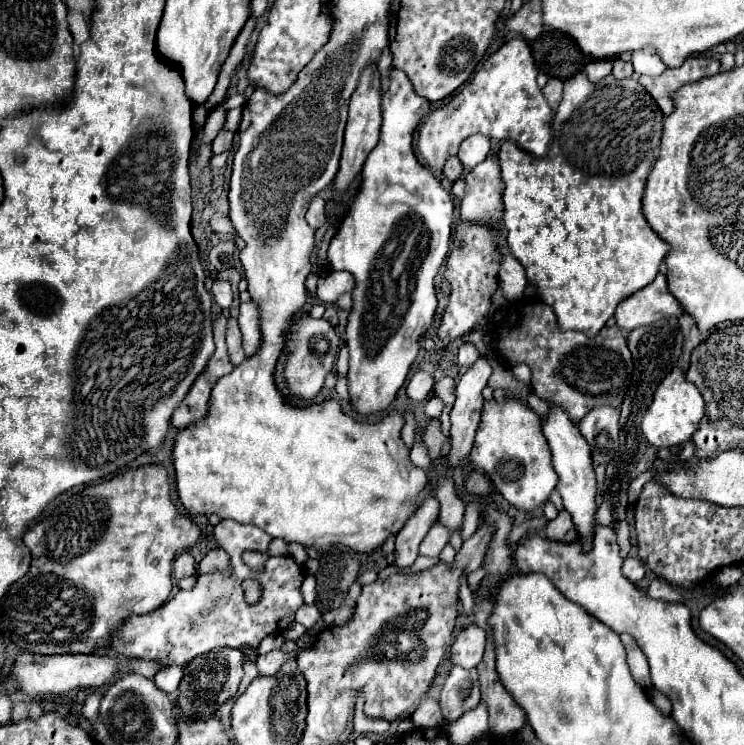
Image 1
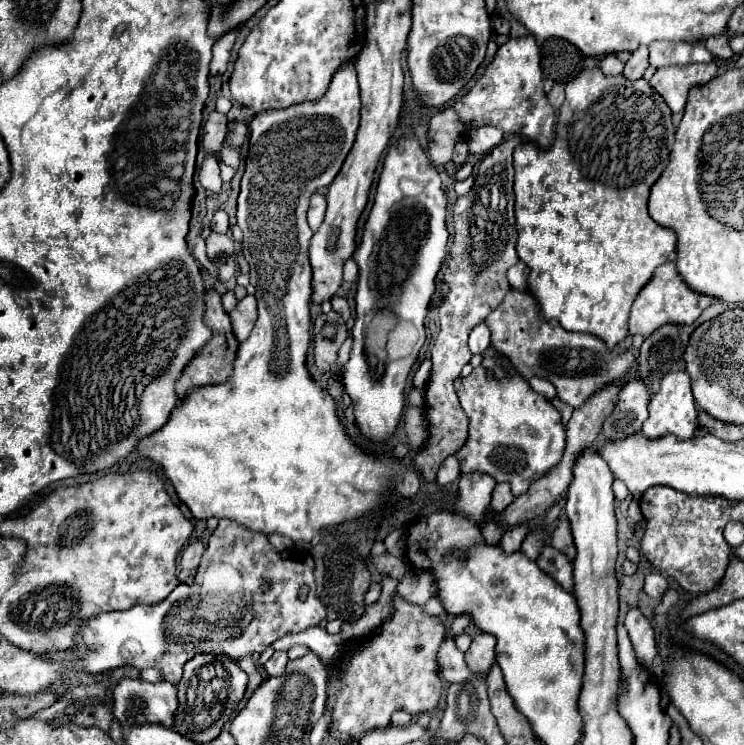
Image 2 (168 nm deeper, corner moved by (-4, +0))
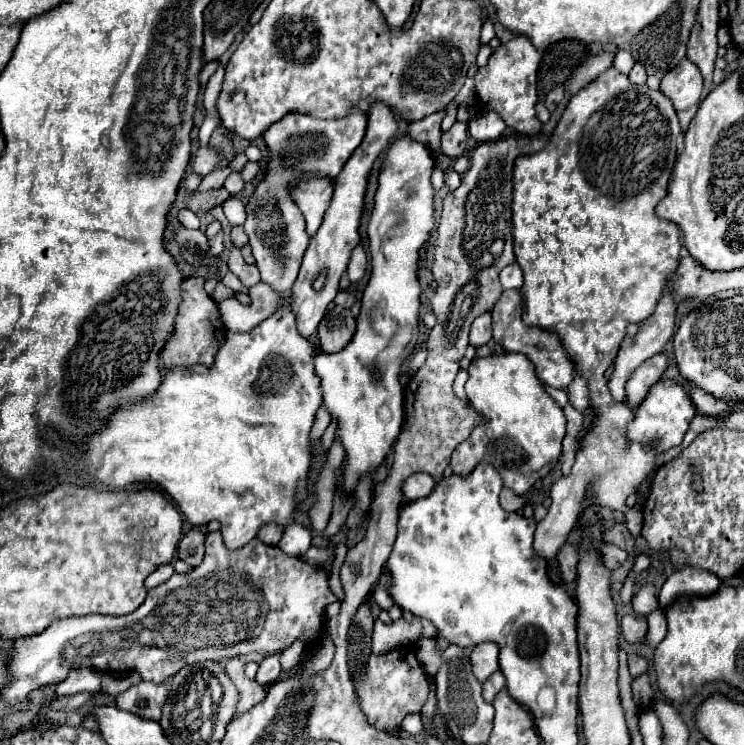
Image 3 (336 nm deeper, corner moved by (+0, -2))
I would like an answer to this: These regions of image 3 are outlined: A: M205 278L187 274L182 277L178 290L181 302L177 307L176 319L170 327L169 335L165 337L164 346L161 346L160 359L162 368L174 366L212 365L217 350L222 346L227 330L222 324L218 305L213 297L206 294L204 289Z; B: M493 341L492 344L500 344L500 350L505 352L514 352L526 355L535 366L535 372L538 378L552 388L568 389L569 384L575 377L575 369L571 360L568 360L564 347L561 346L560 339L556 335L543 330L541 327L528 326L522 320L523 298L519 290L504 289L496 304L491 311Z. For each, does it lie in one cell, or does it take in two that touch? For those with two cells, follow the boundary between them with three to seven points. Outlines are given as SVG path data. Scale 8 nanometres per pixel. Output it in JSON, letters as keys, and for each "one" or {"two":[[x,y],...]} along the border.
{"A":"one","B":"one"}

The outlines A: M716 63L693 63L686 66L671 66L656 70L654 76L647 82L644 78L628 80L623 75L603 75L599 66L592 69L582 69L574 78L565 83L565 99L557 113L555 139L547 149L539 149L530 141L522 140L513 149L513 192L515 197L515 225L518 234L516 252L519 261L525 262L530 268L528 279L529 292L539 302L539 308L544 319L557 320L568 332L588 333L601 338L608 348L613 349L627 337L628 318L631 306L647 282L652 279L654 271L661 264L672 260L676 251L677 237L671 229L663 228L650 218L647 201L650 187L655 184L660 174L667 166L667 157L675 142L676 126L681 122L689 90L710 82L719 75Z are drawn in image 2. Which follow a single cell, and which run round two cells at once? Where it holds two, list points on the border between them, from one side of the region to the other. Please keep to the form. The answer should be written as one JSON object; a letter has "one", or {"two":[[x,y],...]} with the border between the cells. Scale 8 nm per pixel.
{"A":{"two":[[649,82],[649,85],[669,107],[671,120],[676,125]]}}

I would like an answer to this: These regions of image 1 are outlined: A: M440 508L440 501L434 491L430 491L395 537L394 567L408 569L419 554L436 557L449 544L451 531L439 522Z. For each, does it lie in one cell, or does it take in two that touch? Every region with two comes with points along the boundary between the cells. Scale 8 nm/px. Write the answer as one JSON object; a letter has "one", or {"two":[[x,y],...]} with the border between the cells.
{"A":{"two":[[438,521],[429,528],[421,539],[418,546],[419,553]]}}

